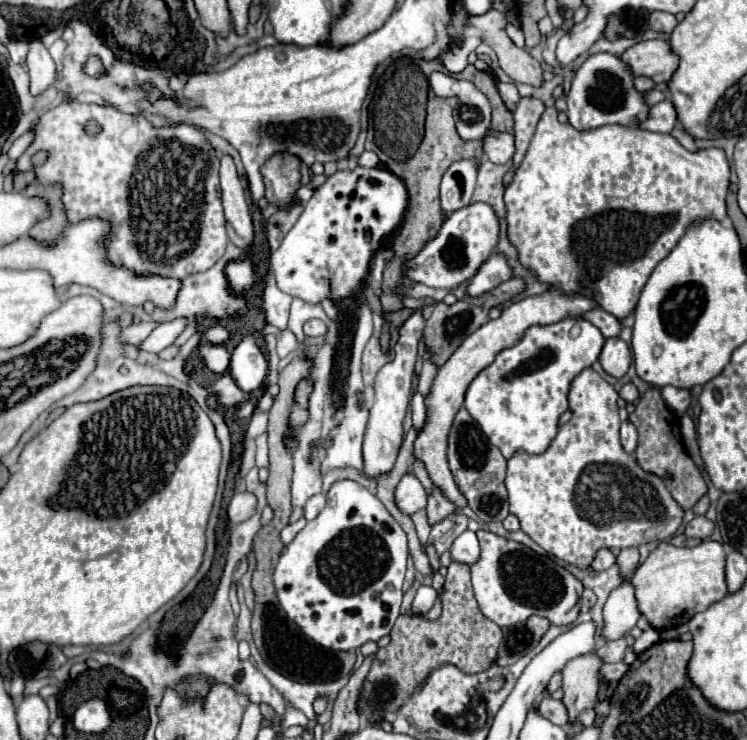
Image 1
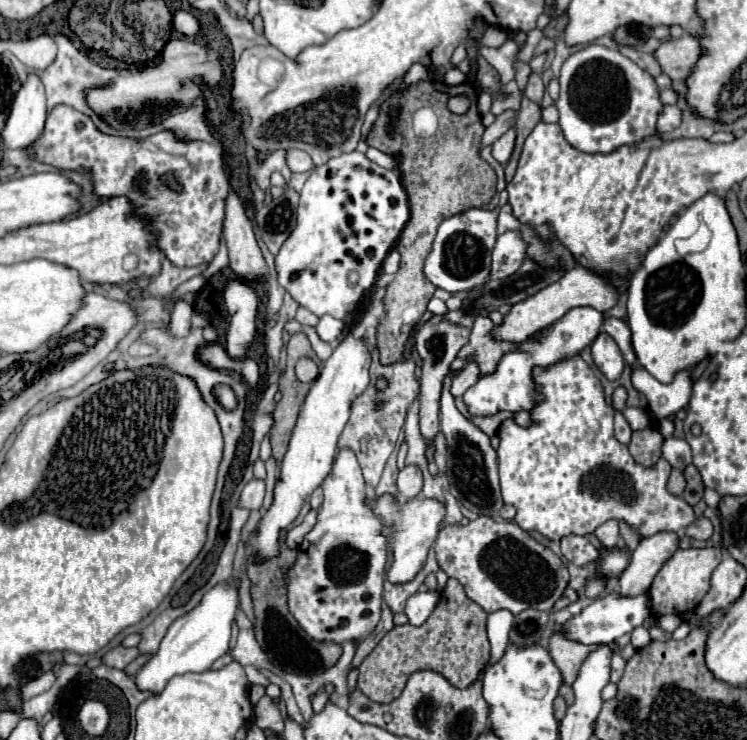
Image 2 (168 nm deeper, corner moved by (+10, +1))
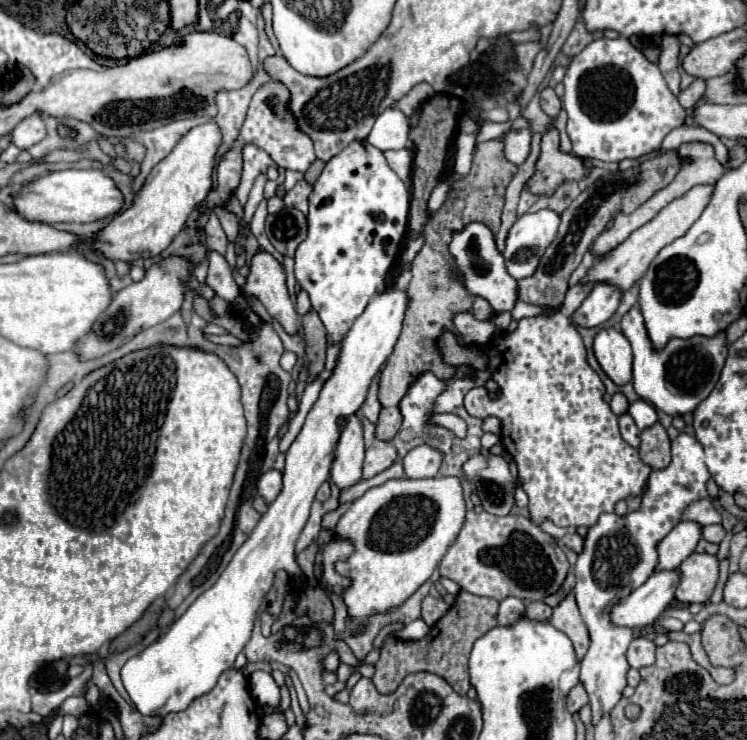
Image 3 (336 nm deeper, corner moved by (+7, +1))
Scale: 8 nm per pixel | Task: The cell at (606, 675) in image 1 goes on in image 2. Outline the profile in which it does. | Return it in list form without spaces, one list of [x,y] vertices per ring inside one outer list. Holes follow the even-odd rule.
[[[616,652],[614,658],[612,658],[612,682],[618,682],[618,680],[622,678],[622,674],[624,674],[624,666],[626,666],[624,658]]]

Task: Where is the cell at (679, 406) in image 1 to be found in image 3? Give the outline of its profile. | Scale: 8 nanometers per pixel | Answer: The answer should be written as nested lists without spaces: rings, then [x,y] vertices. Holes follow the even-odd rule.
[[[633,306],[621,318],[621,332],[633,348],[633,388],[645,402],[653,404],[657,410],[671,416],[689,414],[715,388],[727,356],[723,332],[713,338],[693,336],[689,340],[671,340],[663,350],[653,350],[643,324],[643,316],[637,306]]]

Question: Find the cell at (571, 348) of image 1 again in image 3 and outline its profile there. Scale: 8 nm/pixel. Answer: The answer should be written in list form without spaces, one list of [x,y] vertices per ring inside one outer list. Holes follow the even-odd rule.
[[[597,284],[583,304],[573,312],[571,322],[583,328],[597,328],[615,314],[619,300],[621,292],[617,288],[609,284]]]

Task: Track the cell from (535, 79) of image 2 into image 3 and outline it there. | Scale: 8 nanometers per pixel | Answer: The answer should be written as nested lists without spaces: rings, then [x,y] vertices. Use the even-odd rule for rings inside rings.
[[[545,88],[545,90],[541,90],[541,108],[549,114],[549,116],[557,116],[559,114],[559,110],[561,110],[561,102],[559,102],[559,98],[555,96],[555,92],[553,92],[553,88]]]

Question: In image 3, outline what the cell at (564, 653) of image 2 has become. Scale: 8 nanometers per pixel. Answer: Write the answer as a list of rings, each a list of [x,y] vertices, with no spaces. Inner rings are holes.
[[[569,594],[557,608],[553,608],[551,624],[557,630],[563,630],[563,634],[567,634],[571,638],[571,642],[575,646],[575,656],[579,660],[583,660],[583,656],[587,654],[587,648],[589,648],[589,632],[579,614],[573,594]]]

